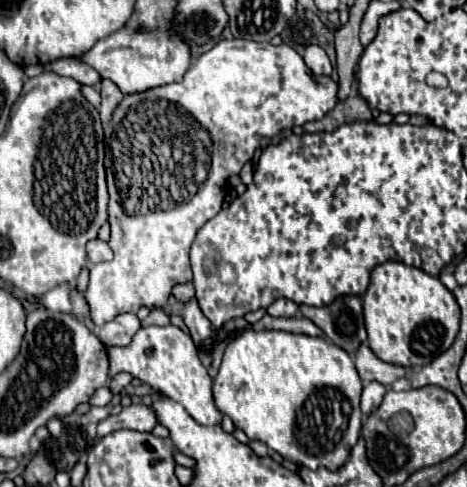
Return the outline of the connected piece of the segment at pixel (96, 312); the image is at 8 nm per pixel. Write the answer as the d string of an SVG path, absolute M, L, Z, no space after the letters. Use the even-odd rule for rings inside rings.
M234 38L220 40L214 48L204 52L188 68L182 82L124 96L112 120L104 124L104 168L110 192L108 246L114 258L90 266L86 302L90 304L92 322L102 326L120 312L136 314L140 306L162 308L176 284L190 282L190 244L196 232L220 212L230 188L228 178L240 174L242 166L252 160L262 138L272 138L286 128L304 126L306 122L326 116L338 102L336 94L338 84L328 76L312 76L294 48ZM144 156L150 162L148 168L144 166Z

